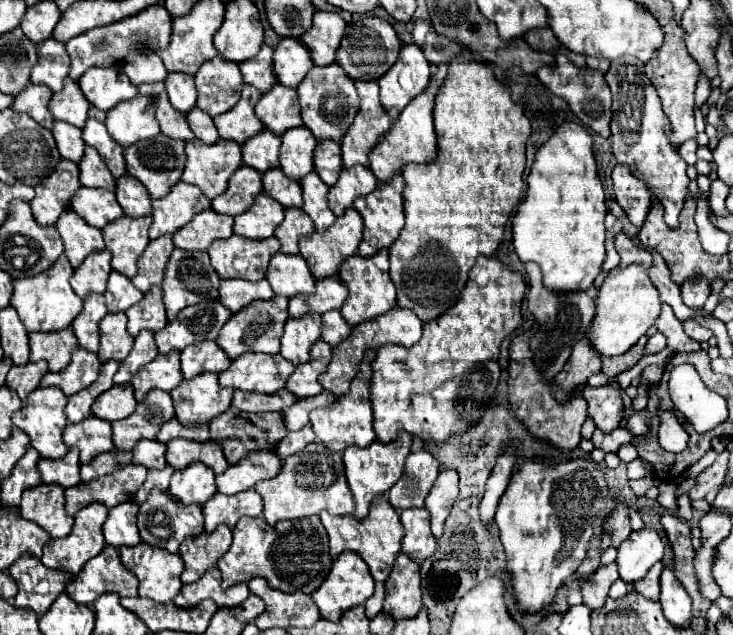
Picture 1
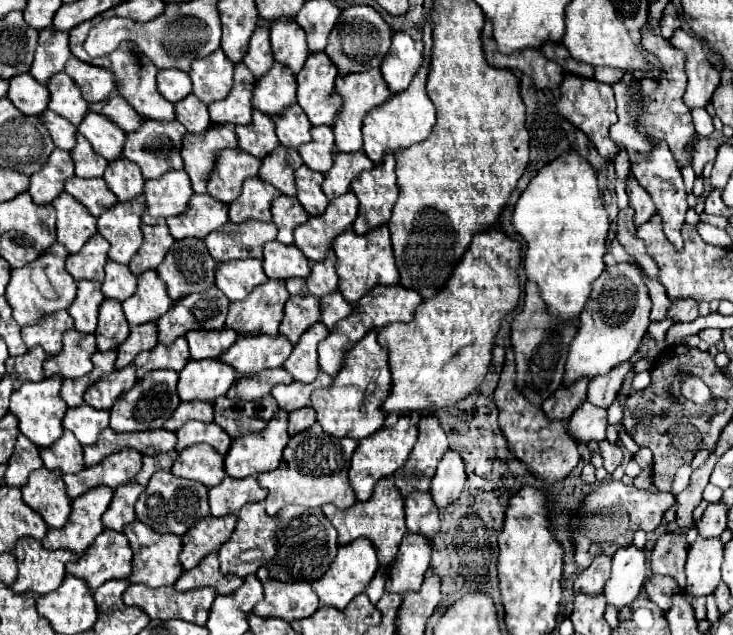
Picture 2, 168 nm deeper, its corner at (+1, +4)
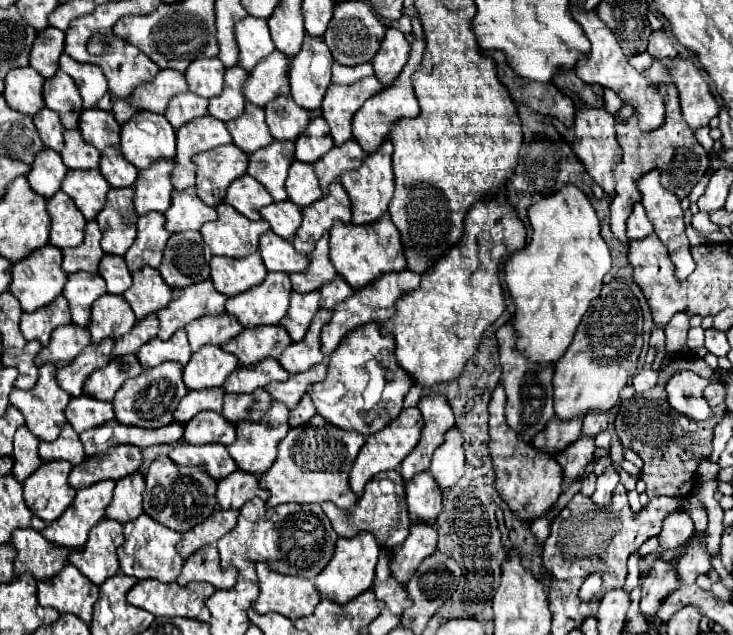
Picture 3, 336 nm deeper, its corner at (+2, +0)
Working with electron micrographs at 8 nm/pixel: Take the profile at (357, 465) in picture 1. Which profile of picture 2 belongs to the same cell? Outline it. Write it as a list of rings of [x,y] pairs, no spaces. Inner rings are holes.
[[[411,414],[399,416],[395,424],[383,426],[379,432],[375,432],[375,436],[367,436],[367,440],[359,440],[359,446],[355,450],[355,456],[349,468],[349,482],[361,502],[369,500],[377,480],[391,476],[397,468],[405,464],[415,442],[417,442],[417,422],[411,418]]]

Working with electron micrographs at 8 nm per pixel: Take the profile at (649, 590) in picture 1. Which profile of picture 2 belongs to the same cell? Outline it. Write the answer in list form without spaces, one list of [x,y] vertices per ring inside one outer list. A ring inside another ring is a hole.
[[[655,574],[647,580],[645,584],[645,590],[647,590],[647,596],[663,610],[667,612],[671,608],[671,596],[681,592],[679,584],[675,578],[671,576],[661,576],[661,574]]]

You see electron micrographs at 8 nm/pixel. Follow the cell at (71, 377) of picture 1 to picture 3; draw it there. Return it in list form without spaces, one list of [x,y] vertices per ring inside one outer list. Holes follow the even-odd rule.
[[[74,324],[56,328],[52,332],[50,344],[40,350],[36,356],[38,368],[52,362],[56,368],[66,368],[72,364],[72,360],[90,344],[90,332],[88,328],[78,328]]]

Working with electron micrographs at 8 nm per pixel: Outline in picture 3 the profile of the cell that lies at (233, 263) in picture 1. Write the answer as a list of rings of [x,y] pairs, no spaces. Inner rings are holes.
[[[220,204],[216,210],[218,220],[206,222],[200,228],[212,254],[228,258],[244,258],[254,254],[258,250],[260,236],[270,230],[270,224],[266,224],[266,220],[252,222],[228,204]]]

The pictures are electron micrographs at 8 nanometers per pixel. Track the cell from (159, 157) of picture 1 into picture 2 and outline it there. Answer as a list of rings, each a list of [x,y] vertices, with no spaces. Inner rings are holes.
[[[143,120],[141,128],[127,134],[127,142],[123,146],[123,156],[131,162],[135,162],[145,178],[159,178],[163,172],[175,170],[183,166],[181,160],[181,140],[183,140],[185,128],[177,120],[173,122],[159,122],[159,120]]]

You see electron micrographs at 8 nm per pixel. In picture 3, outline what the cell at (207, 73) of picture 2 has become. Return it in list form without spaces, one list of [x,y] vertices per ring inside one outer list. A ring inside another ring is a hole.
[[[198,58],[190,68],[186,70],[186,80],[190,86],[190,92],[214,98],[222,92],[224,86],[224,66],[218,58]]]

